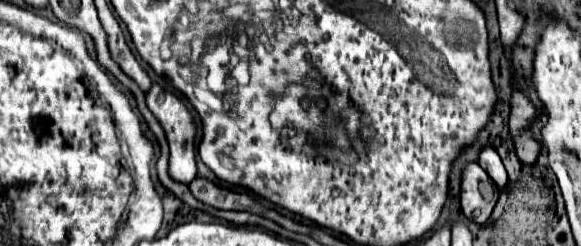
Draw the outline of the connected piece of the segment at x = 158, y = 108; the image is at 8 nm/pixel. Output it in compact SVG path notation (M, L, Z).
M153 84L147 92L147 106L151 106L151 112L159 118L163 130L167 130L167 142L171 148L171 162L169 162L169 170L171 176L177 182L191 182L197 174L197 162L195 162L195 134L197 134L197 124L193 114L189 112L189 108L183 104L183 100L179 100L173 92L165 90L159 84Z

